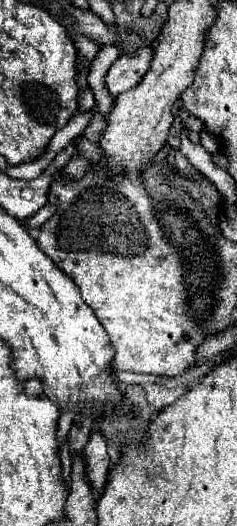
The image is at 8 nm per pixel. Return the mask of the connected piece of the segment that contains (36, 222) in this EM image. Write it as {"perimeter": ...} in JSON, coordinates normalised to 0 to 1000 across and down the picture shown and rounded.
{"perimeter":[[[194,388],[152,409],[110,420],[110,432],[122,435],[165,433],[232,405],[232,401],[232,392]]]}

